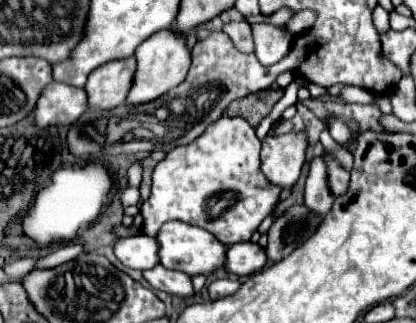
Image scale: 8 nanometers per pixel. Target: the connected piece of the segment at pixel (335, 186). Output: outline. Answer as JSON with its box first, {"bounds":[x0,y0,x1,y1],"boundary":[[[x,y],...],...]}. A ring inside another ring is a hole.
{"bounds":[323,153,349,195],"boundary":[[[327,153],[323,157],[329,167],[329,187],[331,187],[333,195],[343,195],[349,189],[349,173],[343,171]]]}

